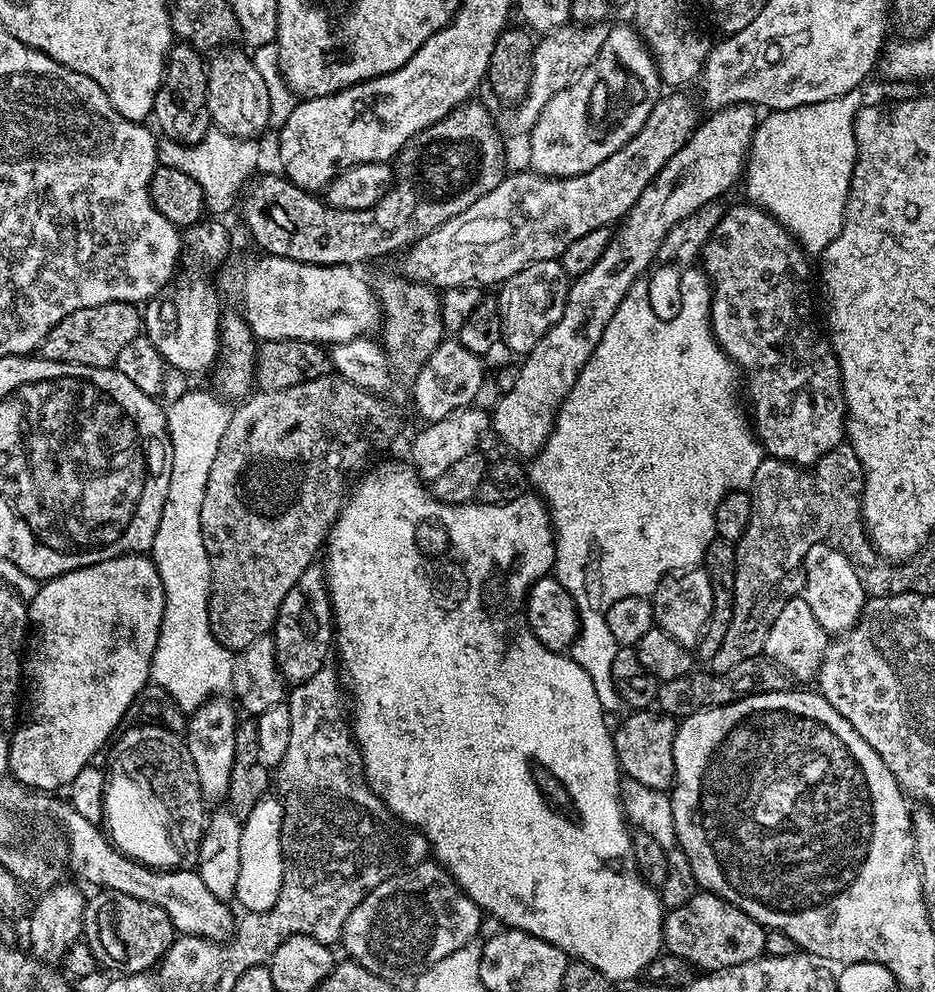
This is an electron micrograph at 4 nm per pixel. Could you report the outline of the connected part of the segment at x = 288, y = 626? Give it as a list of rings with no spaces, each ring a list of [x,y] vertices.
[[[313,564],[302,574],[278,610],[274,629],[276,667],[289,685],[297,686],[314,678],[329,663],[328,651],[334,648],[334,617],[328,599],[323,567]]]

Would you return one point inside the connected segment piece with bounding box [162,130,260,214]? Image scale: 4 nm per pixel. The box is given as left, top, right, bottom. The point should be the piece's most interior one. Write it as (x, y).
(219, 163)

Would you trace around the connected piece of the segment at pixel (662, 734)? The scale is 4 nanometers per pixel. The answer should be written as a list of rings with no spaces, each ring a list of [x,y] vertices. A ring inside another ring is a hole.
[[[632,710],[627,714],[629,716],[621,722],[620,729],[615,729],[614,732],[616,758],[621,769],[638,782],[642,782],[654,790],[668,792],[676,779],[672,740],[676,736],[677,721],[659,710]]]

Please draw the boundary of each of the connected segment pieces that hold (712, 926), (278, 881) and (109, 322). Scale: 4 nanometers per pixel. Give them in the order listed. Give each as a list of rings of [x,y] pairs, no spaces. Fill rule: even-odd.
[[[704,890],[689,898],[685,904],[671,909],[662,920],[662,944],[671,955],[682,958],[693,969],[704,974],[714,972],[726,972],[739,964],[745,964],[751,960],[761,959],[764,951],[764,928],[754,918],[750,918],[742,910],[738,910],[732,904],[727,904],[721,896],[713,896],[711,892]]]
[[[265,798],[250,810],[248,816],[243,817],[240,825],[240,865],[238,866],[238,886],[234,897],[248,912],[263,914],[269,912],[278,902],[280,892],[284,886],[284,852],[280,848],[280,822],[284,818],[284,809],[272,801],[272,798]]]
[[[106,302],[102,306],[90,306],[74,310],[62,322],[58,322],[46,334],[38,352],[45,360],[63,364],[81,364],[91,368],[113,367],[118,354],[142,332],[142,312],[137,305],[122,302]]]

